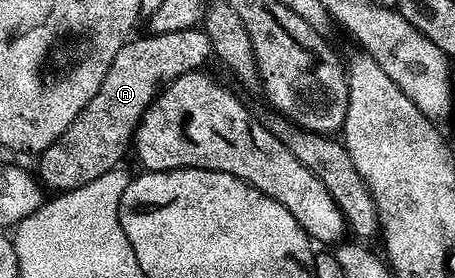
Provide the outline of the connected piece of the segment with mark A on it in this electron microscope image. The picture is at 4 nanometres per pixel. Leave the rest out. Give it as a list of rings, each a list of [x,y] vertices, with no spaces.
[[[201,27],[145,35],[139,40],[127,40],[116,58],[112,58],[112,66],[108,66],[108,74],[104,74],[104,82],[100,82],[100,90],[96,90],[92,102],[88,102],[88,106],[76,114],[72,126],[37,157],[37,179],[49,191],[51,188],[51,193],[71,192],[119,167],[126,152],[128,156],[131,151],[134,132],[142,115],[159,92],[176,78],[203,67],[198,63],[198,60],[202,61],[198,48],[206,44],[208,34]]]

